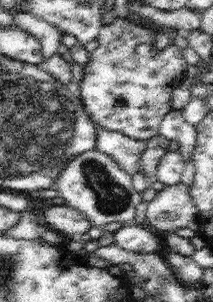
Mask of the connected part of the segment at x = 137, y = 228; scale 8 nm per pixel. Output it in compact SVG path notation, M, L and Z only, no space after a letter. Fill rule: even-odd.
M126 225L116 231L116 234L115 244L130 251L155 253L162 246L162 238L143 225Z

